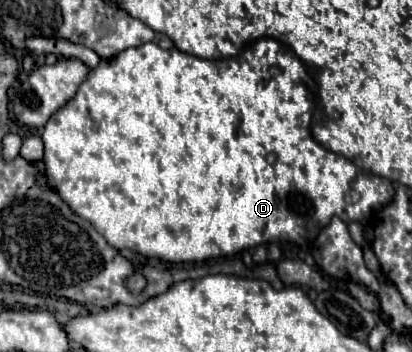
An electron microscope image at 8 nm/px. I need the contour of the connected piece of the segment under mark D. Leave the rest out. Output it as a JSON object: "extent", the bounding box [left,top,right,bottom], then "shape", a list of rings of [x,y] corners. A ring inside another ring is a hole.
{"extent":[41,38,393,262],"shape":[[[273,38],[257,40],[249,46],[249,50],[241,52],[239,56],[213,62],[203,60],[197,56],[187,56],[185,52],[171,48],[163,50],[157,44],[149,42],[139,48],[129,48],[109,60],[101,60],[101,64],[89,70],[87,80],[79,86],[73,100],[69,100],[57,114],[47,122],[41,138],[45,144],[45,170],[49,184],[59,192],[61,198],[85,220],[89,220],[99,234],[107,238],[107,244],[117,250],[131,250],[143,256],[155,256],[165,262],[203,262],[209,258],[233,256],[241,250],[255,248],[265,242],[277,240],[297,240],[305,236],[307,224],[327,226],[333,216],[339,216],[343,222],[363,222],[381,206],[391,202],[393,198],[393,184],[387,178],[373,176],[367,172],[367,178],[359,178],[359,168],[343,158],[341,154],[333,154],[325,150],[311,134],[311,116],[315,110],[317,100],[317,84],[305,70],[305,64],[295,58],[295,52],[289,46]]]}

